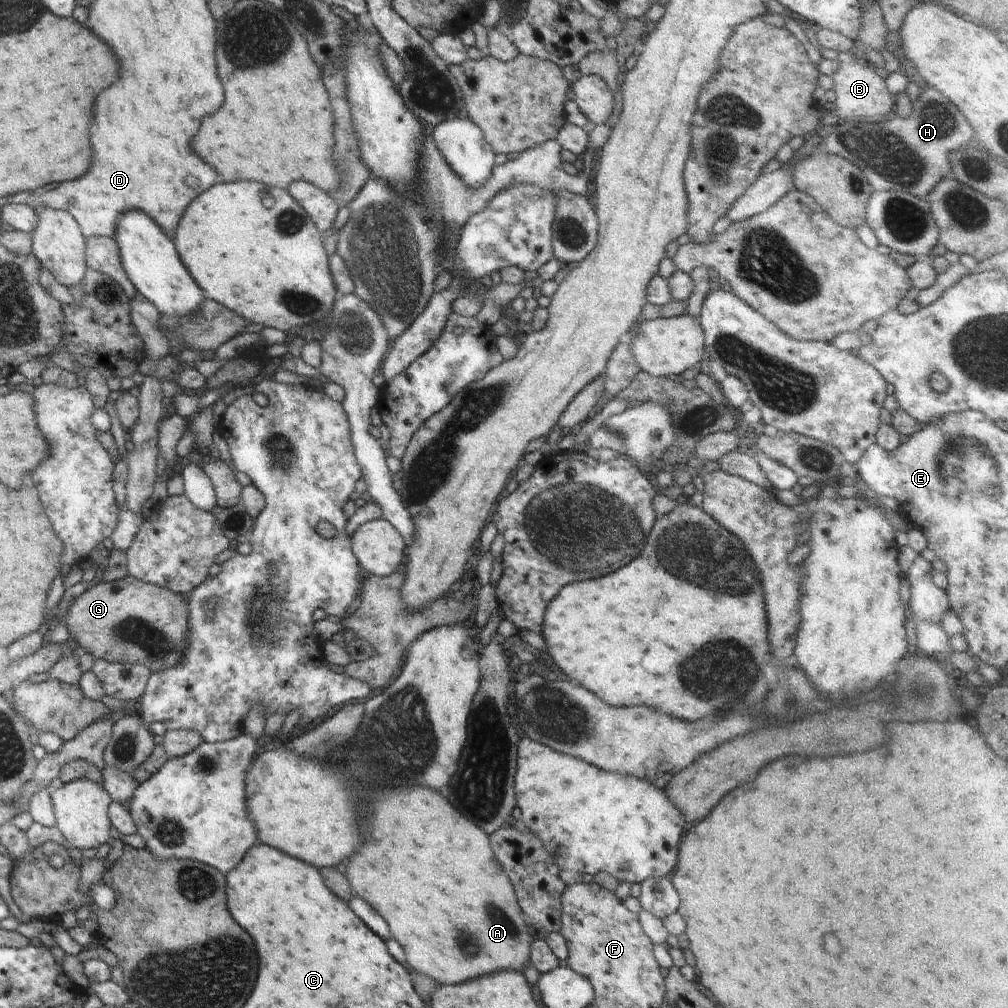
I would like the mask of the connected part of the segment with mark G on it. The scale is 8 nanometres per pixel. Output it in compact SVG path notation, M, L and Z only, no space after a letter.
M129 575L119 581L94 581L88 590L74 598L64 615L63 625L68 630L69 638L73 638L80 647L80 652L89 652L96 658L110 662L142 664L154 672L164 672L182 660L182 652L188 640L188 604L185 595L172 592L167 588L136 580Z

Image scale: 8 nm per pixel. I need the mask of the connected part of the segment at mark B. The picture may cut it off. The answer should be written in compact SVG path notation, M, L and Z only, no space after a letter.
M846 57L839 68L831 74L836 93L836 113L840 120L880 120L896 110L894 97L888 92L884 79L874 70L874 66L855 57Z

